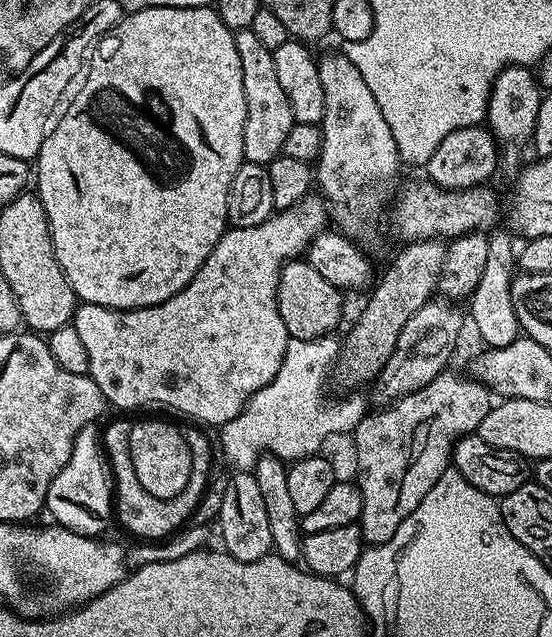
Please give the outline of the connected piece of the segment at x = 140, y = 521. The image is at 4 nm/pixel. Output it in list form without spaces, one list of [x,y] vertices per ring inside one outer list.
[[[116,420],[102,432],[102,443],[108,458],[108,466],[112,470],[114,481],[114,516],[128,532],[141,536],[144,540],[160,540],[163,536],[171,537],[179,533],[189,523],[192,512],[195,511],[203,497],[205,485],[209,481],[209,465],[213,461],[210,442],[203,430],[197,431],[192,448],[192,473],[190,482],[186,482],[186,490],[172,500],[154,498],[142,490],[138,482],[138,474],[134,474],[134,462],[130,462],[130,446],[128,445],[129,421]]]

